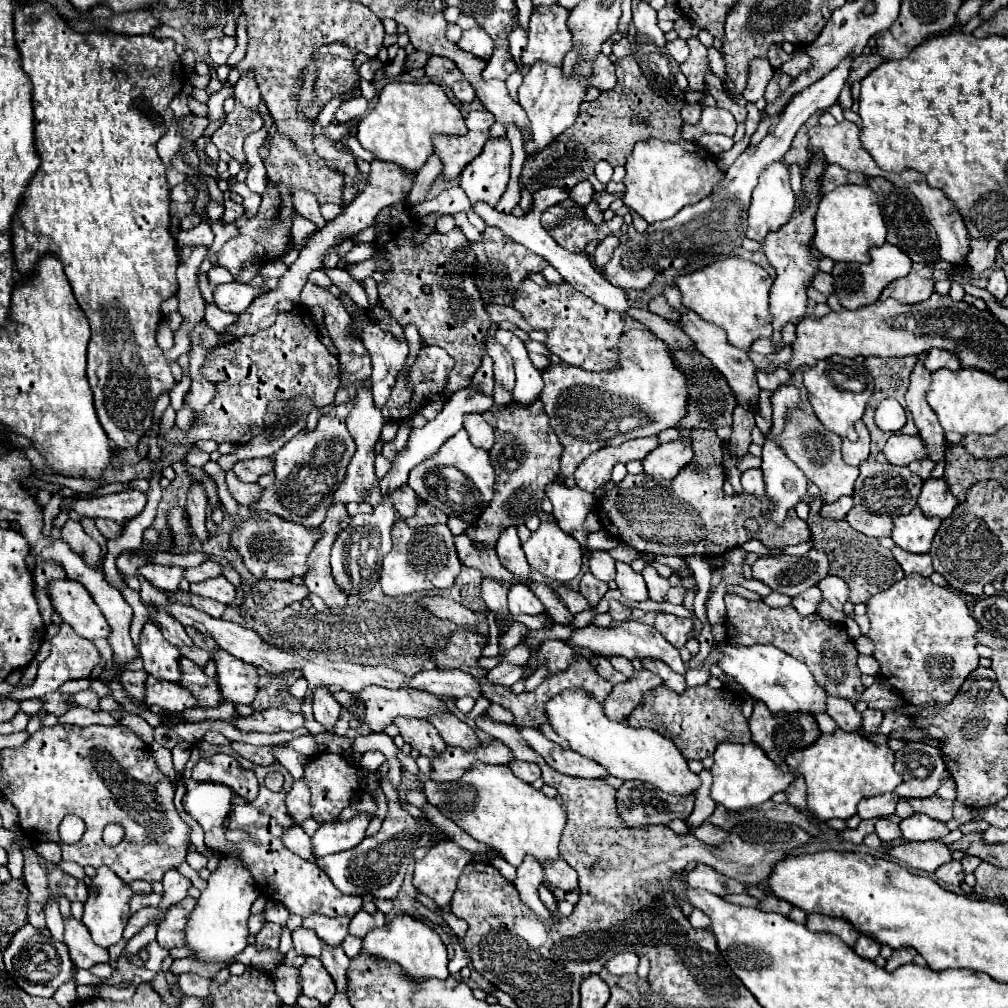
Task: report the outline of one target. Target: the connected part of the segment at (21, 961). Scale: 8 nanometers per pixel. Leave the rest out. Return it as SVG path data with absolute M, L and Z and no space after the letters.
M26 924L24 928L20 928L20 932L10 940L8 948L4 950L4 964L10 976L24 992L32 996L42 996L42 998L52 998L56 988L70 978L70 970L72 970L68 948L62 942L54 940L46 928L36 930L32 928L32 924Z

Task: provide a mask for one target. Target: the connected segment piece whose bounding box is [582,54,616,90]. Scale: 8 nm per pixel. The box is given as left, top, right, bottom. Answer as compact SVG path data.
M604 54L596 56L594 76L590 80L582 80L582 84L594 86L598 90L612 90L616 86L616 70L614 70L614 64L608 60L608 56Z

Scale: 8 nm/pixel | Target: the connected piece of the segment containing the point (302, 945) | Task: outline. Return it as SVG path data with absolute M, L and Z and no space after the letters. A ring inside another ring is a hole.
M296 928L292 932L292 940L294 940L294 950L298 954L320 958L324 942L318 938L318 934L314 930L310 930L310 928Z

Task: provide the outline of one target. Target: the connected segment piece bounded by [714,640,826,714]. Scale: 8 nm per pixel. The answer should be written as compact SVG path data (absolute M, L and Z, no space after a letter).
M722 640L714 648L722 652L716 666L734 678L754 700L762 700L770 712L824 712L824 688L814 684L806 664L780 652L776 646L738 646Z

